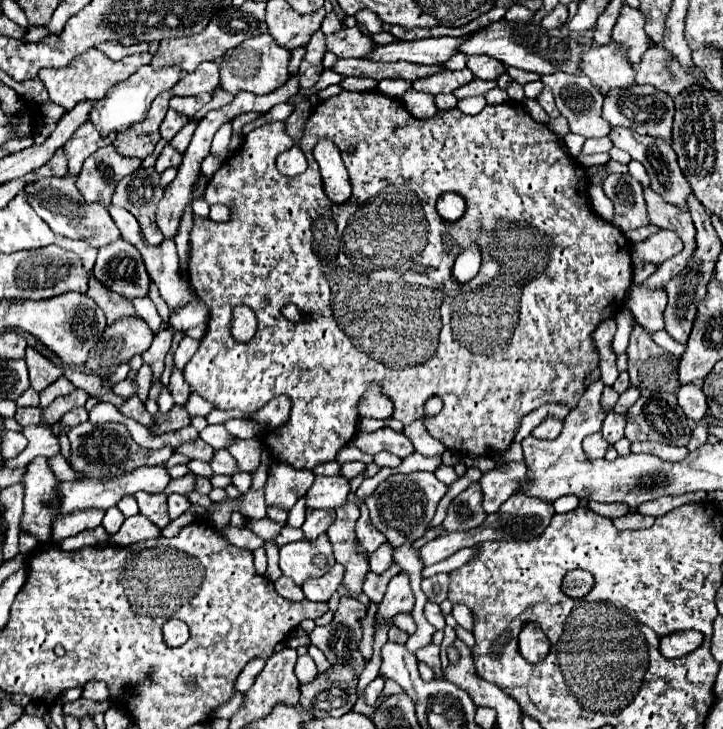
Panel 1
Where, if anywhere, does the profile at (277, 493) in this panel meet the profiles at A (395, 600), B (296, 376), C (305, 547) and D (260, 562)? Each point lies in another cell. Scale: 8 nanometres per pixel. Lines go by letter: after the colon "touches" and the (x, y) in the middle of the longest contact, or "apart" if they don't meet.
A: apart
B: touches (291, 465)
C: apart
D: apart

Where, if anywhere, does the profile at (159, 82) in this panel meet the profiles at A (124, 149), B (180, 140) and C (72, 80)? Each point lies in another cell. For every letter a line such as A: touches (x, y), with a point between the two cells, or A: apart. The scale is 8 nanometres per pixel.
A: touches (147, 113)
B: apart
C: touches (120, 82)

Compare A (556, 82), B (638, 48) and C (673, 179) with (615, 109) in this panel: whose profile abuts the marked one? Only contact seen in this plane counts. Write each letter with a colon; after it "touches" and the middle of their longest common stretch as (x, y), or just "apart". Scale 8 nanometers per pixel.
A: touches (601, 111)
B: apart
C: touches (641, 133)

